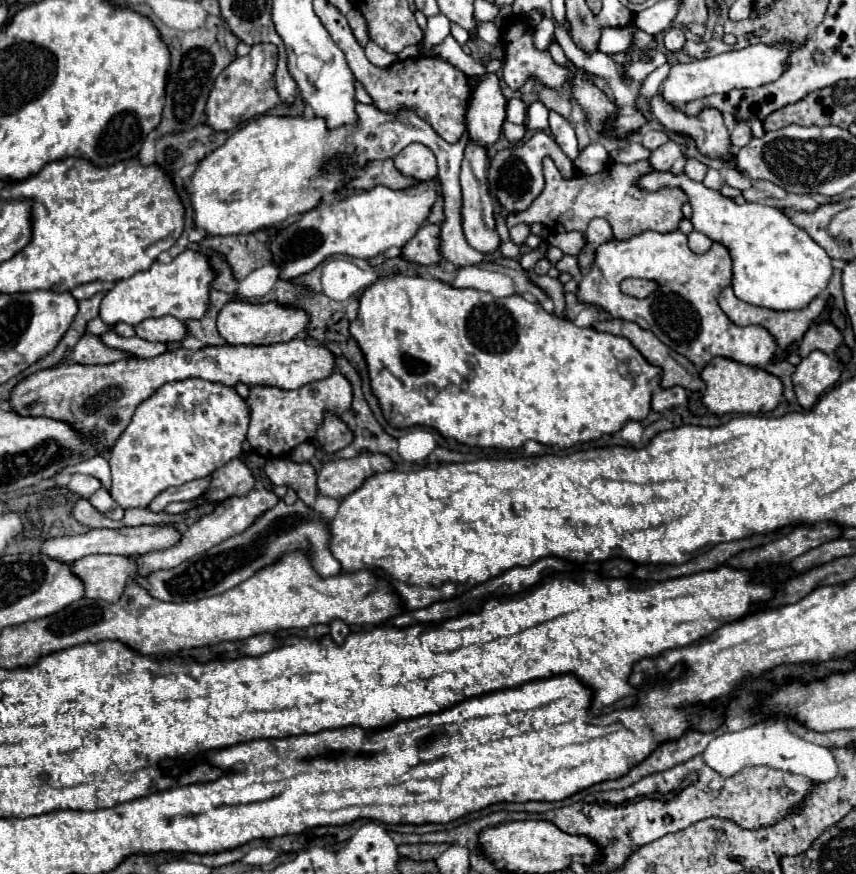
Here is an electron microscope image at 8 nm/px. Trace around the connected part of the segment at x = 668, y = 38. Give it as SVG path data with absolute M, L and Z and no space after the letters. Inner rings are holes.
M668 28L668 30L666 30L666 34L664 34L664 46L666 46L670 52L680 50L684 42L686 42L686 38L684 38L684 32L682 32L680 28Z

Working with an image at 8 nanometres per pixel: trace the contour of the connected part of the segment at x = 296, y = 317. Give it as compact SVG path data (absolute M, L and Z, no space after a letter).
M230 300L218 314L218 332L220 336L232 346L268 346L276 342L290 342L298 334L306 332L306 310L300 306L282 308L282 304L264 302L264 304L250 304L242 300Z

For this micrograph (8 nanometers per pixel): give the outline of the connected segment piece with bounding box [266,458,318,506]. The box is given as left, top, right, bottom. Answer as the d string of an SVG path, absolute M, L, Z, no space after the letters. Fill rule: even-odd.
M286 458L268 460L266 462L266 476L278 486L292 486L300 500L308 506L314 504L318 488L316 488L316 470L310 462L290 462Z

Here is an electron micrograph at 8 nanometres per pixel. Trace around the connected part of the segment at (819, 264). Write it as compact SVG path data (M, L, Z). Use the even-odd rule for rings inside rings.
M650 170L638 176L638 188L644 192L658 192L658 188L664 186L682 188L692 206L690 220L694 230L728 248L734 272L732 288L740 300L770 310L800 310L828 286L832 276L830 256L780 208L752 202L740 206L722 192L706 188L702 182L690 180L686 174Z

